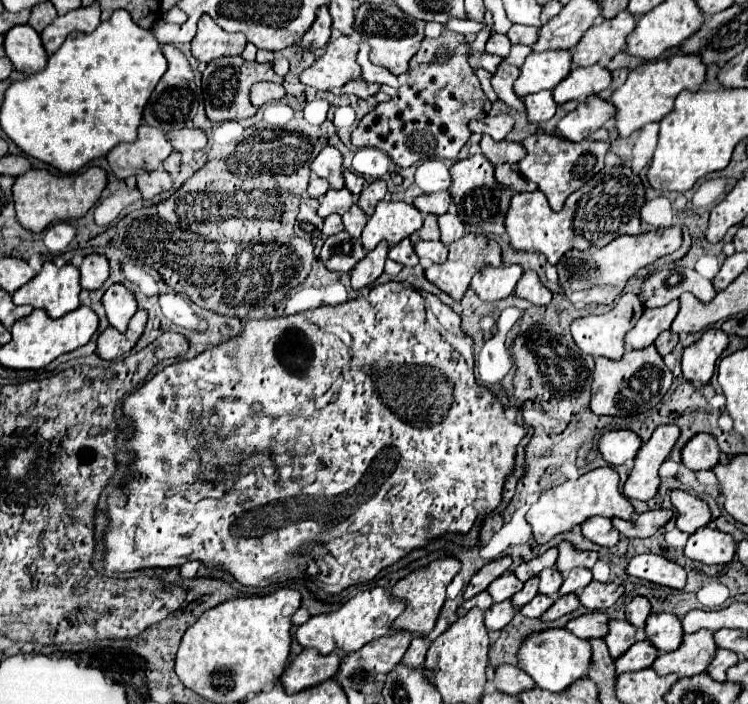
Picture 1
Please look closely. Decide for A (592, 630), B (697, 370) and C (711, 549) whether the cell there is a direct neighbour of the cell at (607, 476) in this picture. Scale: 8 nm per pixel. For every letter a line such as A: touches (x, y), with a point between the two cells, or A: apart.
A: apart
B: apart
C: apart

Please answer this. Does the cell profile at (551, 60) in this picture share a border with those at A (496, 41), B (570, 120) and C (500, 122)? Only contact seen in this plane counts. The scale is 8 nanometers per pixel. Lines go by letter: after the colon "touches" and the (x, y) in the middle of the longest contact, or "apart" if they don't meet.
A: apart
B: apart
C: apart

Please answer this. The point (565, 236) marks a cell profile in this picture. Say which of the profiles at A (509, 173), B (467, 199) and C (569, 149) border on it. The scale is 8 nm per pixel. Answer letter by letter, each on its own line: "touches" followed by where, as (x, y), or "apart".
A: touches (525, 191)
B: touches (507, 212)
C: touches (568, 195)

